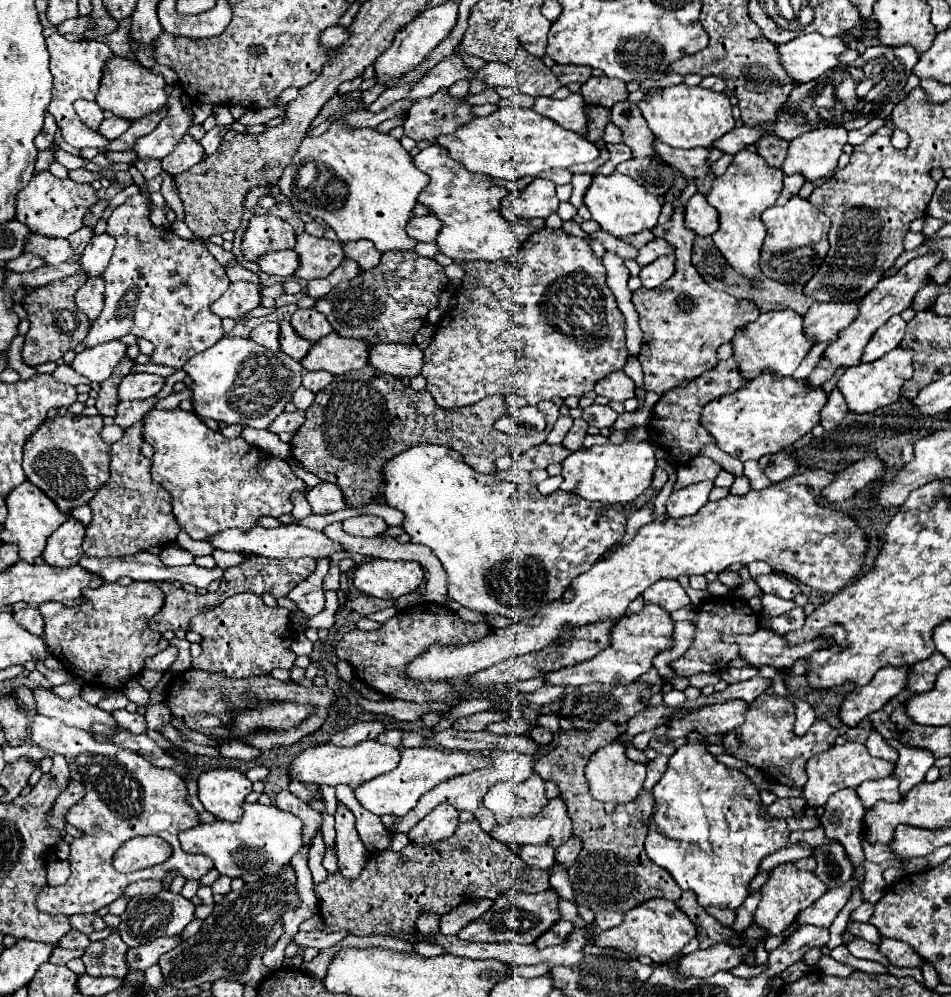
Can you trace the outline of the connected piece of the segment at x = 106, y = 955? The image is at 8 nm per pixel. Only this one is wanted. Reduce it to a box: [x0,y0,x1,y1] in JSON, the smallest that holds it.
[83,932,127,978]

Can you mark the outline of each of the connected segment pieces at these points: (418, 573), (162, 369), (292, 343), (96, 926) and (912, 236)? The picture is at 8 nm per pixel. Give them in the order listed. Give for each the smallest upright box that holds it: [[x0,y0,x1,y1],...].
[[353,560,425,600],[131,363,176,378],[279,320,313,360],[69,914,107,934],[903,232,924,251]]

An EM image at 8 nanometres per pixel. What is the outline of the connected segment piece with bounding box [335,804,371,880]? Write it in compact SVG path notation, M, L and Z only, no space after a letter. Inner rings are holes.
M339 804L335 812L335 830L339 870L347 880L355 880L371 858L371 852L359 840L359 834L355 830L355 816L343 804Z

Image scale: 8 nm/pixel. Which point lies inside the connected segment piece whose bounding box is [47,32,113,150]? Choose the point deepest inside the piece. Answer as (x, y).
(76, 66)

